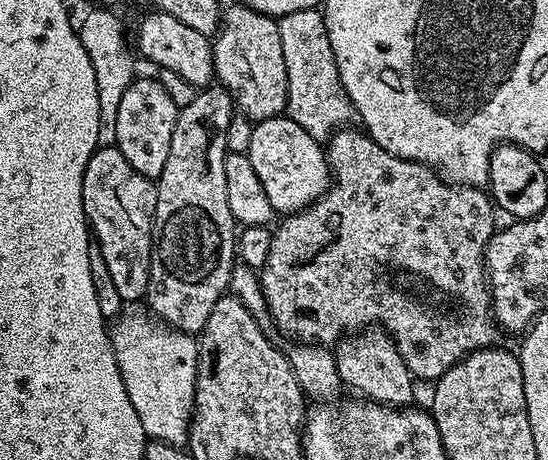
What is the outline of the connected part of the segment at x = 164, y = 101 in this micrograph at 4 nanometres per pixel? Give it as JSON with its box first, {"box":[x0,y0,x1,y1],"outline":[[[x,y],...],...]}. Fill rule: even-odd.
{"box":[114,77,179,181],"outline":[[[135,77],[128,89],[124,89],[124,97],[120,100],[120,109],[116,113],[114,146],[120,149],[120,153],[124,153],[128,165],[132,165],[136,173],[144,173],[144,177],[155,181],[160,177],[160,173],[164,173],[168,148],[172,146],[172,129],[176,129],[179,110],[157,78]]]}

